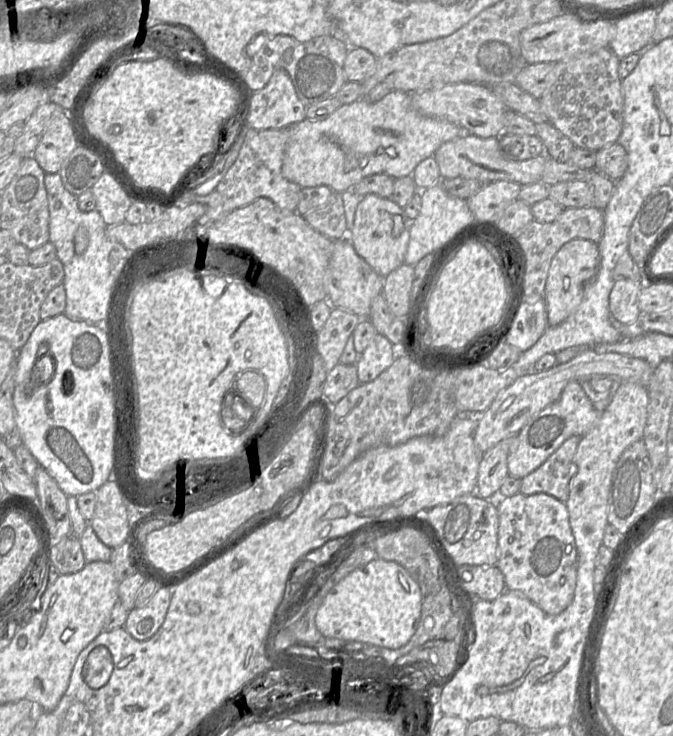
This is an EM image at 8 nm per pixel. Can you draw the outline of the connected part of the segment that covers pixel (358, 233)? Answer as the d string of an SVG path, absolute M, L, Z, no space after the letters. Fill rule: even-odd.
M367 194L356 208L353 227L350 231L348 230L348 240L352 243L357 254L378 275L386 277L404 263L413 220L407 217L403 208L390 198Z

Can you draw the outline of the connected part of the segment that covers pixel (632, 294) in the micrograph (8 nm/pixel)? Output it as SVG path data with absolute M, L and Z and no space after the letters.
M618 279L609 295L609 311L614 319L622 324L636 322L641 315L638 295L642 283L630 279Z

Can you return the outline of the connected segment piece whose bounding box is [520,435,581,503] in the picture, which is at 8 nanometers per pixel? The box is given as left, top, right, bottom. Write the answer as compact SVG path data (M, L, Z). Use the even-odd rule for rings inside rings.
M571 436L537 469L521 479L520 493L546 493L562 502L569 496L569 483L576 473L574 456L581 436Z

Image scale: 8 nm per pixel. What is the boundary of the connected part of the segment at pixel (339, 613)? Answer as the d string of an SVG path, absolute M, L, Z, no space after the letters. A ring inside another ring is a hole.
M376 559L353 570L332 587L316 613L315 625L326 638L395 650L414 635L421 608L420 587L406 569L395 562Z

